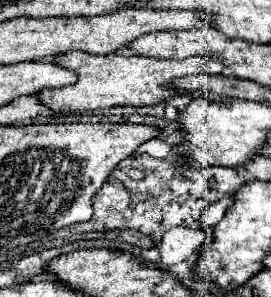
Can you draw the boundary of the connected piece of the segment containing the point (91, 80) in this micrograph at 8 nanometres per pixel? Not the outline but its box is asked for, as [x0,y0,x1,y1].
[37,51,223,115]

